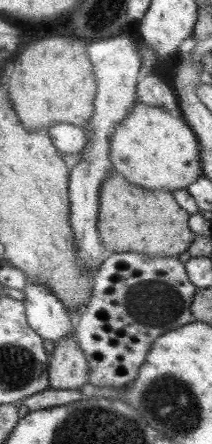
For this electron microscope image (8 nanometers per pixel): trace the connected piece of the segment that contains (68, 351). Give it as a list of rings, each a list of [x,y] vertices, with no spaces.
[[[73,332],[53,345],[46,374],[50,389],[79,390],[88,383],[89,367]]]

